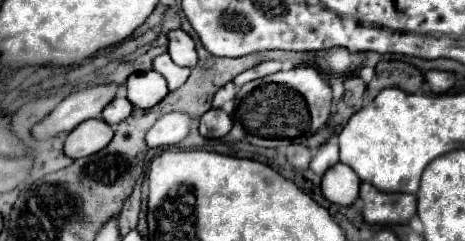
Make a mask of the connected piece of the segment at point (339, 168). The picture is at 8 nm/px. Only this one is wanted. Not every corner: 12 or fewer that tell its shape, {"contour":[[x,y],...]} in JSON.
{"contour":[[338,162],[322,176],[322,194],[354,206],[360,180]]}

